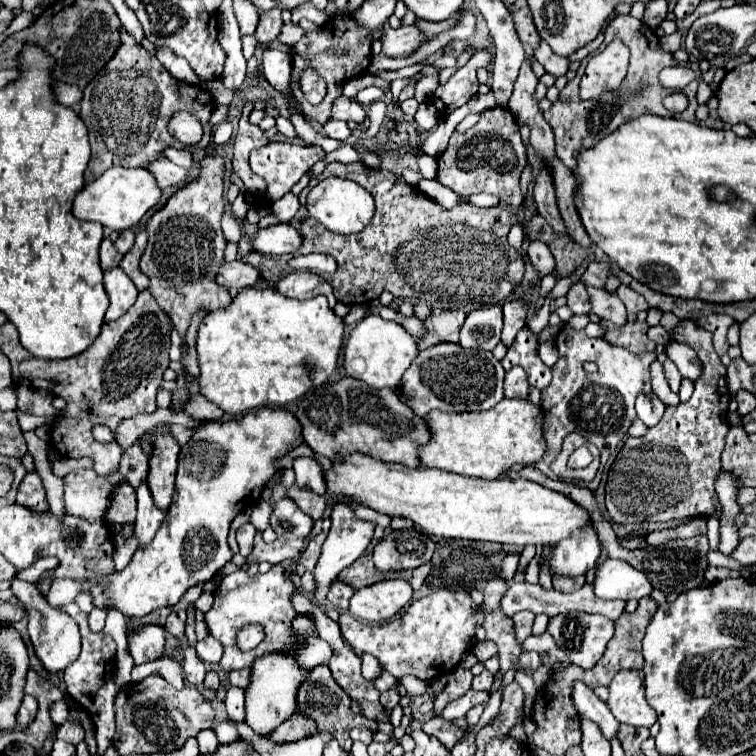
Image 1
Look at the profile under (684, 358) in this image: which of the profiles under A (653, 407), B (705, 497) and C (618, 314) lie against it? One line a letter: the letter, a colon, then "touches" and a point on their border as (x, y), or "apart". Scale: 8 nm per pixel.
A: apart
B: touches (696, 355)
C: apart

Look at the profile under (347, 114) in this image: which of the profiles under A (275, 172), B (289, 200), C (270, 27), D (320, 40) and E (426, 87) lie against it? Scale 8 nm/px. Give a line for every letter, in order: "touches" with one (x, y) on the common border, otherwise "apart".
A: apart
B: apart
C: apart
D: touches (332, 104)
E: apart

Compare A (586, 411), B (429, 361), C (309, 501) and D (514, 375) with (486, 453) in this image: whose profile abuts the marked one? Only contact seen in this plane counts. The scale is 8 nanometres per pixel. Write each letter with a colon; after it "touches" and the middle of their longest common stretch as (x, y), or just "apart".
A: touches (544, 435)
B: touches (465, 412)
C: apart
D: touches (515, 398)

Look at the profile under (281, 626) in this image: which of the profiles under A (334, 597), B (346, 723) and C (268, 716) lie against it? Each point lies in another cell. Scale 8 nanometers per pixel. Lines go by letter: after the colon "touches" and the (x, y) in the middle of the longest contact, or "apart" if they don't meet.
A: apart
B: touches (319, 665)
C: touches (282, 650)

